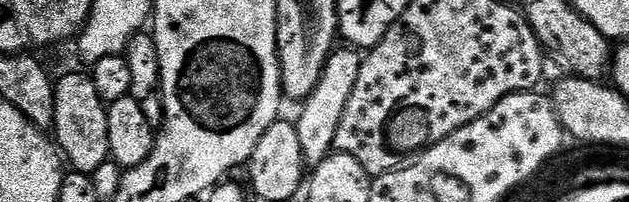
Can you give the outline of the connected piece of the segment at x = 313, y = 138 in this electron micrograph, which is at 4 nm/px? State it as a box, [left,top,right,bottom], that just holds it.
[296,47,363,166]

